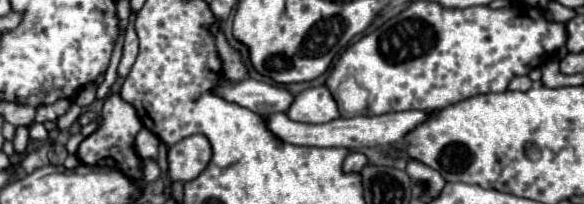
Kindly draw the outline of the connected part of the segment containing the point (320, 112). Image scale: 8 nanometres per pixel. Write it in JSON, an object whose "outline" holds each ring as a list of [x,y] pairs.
{"outline":[[[316,86],[300,92],[298,98],[294,98],[294,106],[290,106],[286,114],[296,122],[308,124],[322,124],[340,118],[338,104],[326,86]]]}

